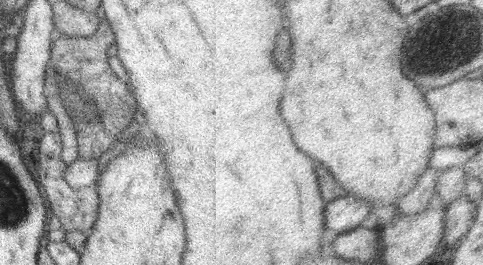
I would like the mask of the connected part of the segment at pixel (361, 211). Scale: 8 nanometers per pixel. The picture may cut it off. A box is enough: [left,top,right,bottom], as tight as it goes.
[327,194,375,234]

